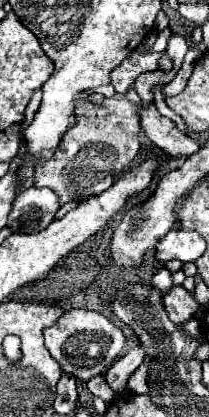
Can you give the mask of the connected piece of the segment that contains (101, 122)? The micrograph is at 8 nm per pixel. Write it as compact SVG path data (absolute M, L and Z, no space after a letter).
M80 92L74 100L74 110L76 110L74 112L76 122L72 124L72 128L68 128L68 132L64 132L52 158L36 160L36 172L34 172L34 186L54 190L60 198L60 204L66 204L72 200L82 202L82 200L88 200L88 196L98 196L100 192L108 190L114 184L114 176L122 174L132 164L132 160L140 150L142 126L140 126L138 108L130 104L124 98L124 94L116 92L112 98L104 98L102 104L94 104L86 92Z

